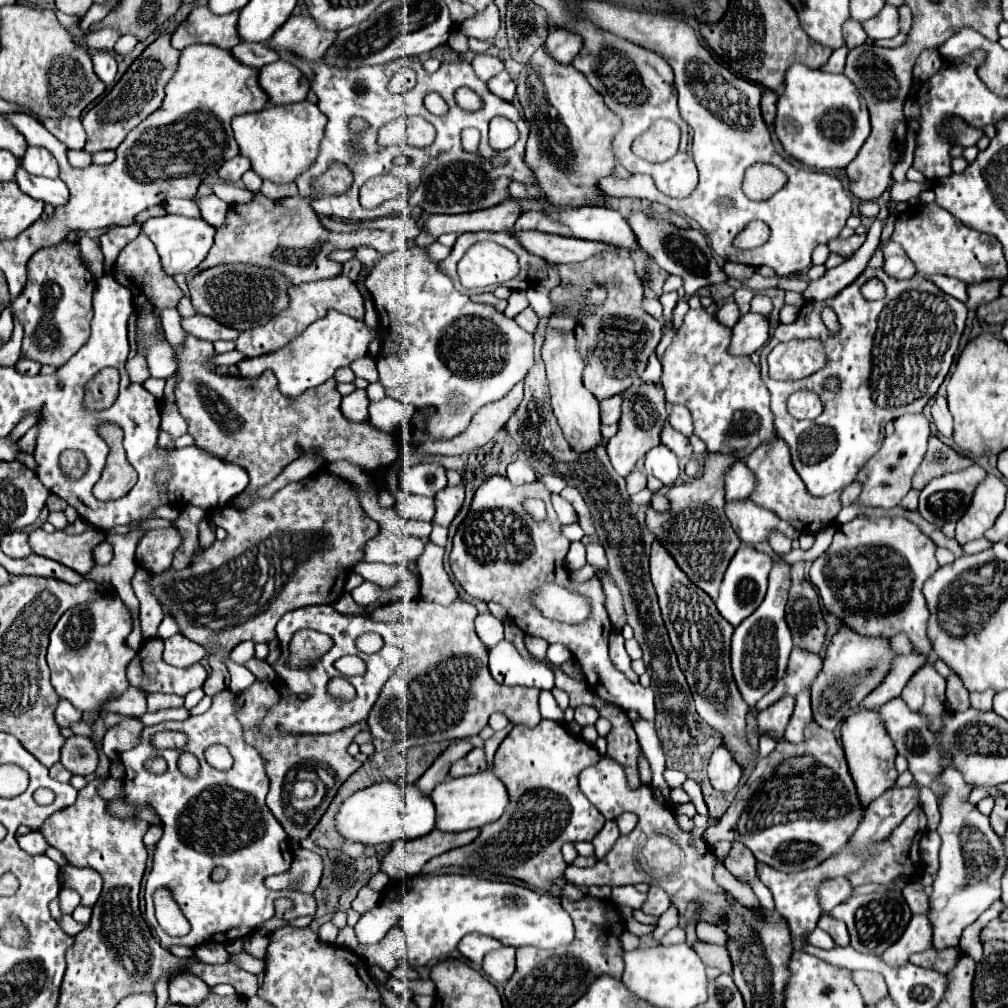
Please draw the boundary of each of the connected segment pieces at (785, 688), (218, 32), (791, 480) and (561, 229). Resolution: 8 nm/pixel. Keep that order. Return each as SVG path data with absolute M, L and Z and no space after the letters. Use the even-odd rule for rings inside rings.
M793 648L791 658L789 658L789 674L783 680L779 680L775 684L775 690L771 690L767 696L763 696L757 702L755 708L759 712L763 712L767 706L775 704L779 698L783 698L787 694L797 696L799 690L809 690L811 682L819 674L819 668L823 668L823 658L821 656L799 650L799 648Z
M195 6L187 20L183 20L171 36L171 46L177 50L183 50L191 44L213 44L230 50L239 42L237 12L217 16L211 14L209 6Z
M775 438L775 442L767 442L763 446L759 446L745 462L749 466L749 470L755 474L757 478L757 486L753 490L753 494L749 496L757 506L771 510L773 514L777 514L779 518L783 518L785 522L789 522L799 534L817 534L823 528L831 526L833 520L837 518L841 504L839 504L839 492L825 496L825 498L813 498L807 490L805 484L801 482L799 474L795 472L795 468L791 466L791 458L789 458L789 448L781 438Z
M525 212L517 218L515 222L515 230L539 230L539 232L547 232L547 234L561 234L567 236L569 230L567 226L561 226L557 222L553 222L551 218L547 218L541 212Z

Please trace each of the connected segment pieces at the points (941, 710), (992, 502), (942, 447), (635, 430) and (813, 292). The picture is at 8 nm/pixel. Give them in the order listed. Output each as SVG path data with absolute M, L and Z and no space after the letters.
M927 660L905 684L901 698L915 712L929 718L931 730L941 730L941 716L949 710L945 700L945 678L937 674L933 660Z
M987 476L977 486L969 510L957 522L955 540L959 544L983 538L983 534L995 524L997 516L1005 508L1005 492L1007 492L1007 488L995 476Z
M931 436L925 460L913 478L913 488L923 490L933 478L947 474L947 472L955 472L955 470L965 470L971 464L973 464L971 458L957 454L947 444L943 444L939 438Z
M633 384L629 390L623 392L623 414L619 420L619 432L607 442L607 454L619 476L627 476L635 468L635 462L659 444L659 434L665 418L667 410L663 388L651 384Z
M875 220L867 232L865 244L849 260L845 260L837 268L827 270L823 278L809 282L809 288L803 292L805 300L827 302L827 298L835 298L835 294L839 294L839 290L845 290L847 286L851 286L851 282L855 282L855 278L867 268L867 262L875 254L877 246L879 246L881 230L883 230L883 222Z

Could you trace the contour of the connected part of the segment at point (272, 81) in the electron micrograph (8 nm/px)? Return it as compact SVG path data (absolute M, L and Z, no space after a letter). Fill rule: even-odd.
M287 60L267 64L259 72L259 84L273 104L295 104L309 92L307 76Z

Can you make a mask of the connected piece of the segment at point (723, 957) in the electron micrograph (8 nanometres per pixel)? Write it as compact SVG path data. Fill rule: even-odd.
M695 940L693 948L697 950L697 954L705 962L705 966L715 966L715 968L723 970L725 974L731 974L731 960L729 960L729 954L727 954L725 946Z

